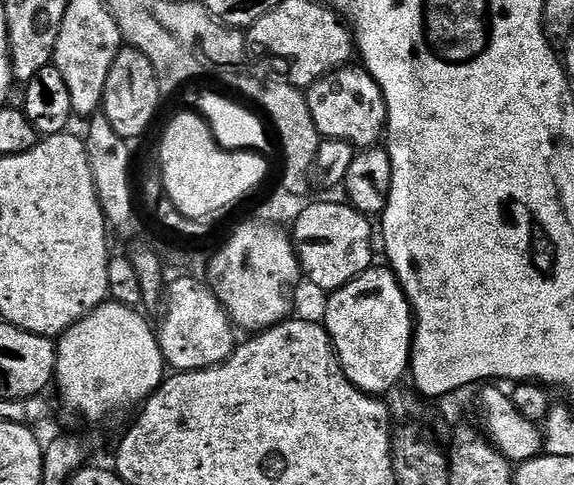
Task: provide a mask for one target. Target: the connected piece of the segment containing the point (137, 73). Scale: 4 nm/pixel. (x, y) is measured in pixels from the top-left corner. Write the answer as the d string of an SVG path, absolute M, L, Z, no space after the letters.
M123 46L115 63L108 73L107 84L104 85L101 114L116 129L121 139L135 141L154 123L158 115L158 102L164 98L164 92L156 77L156 69L152 69L152 61L144 57L132 46Z

